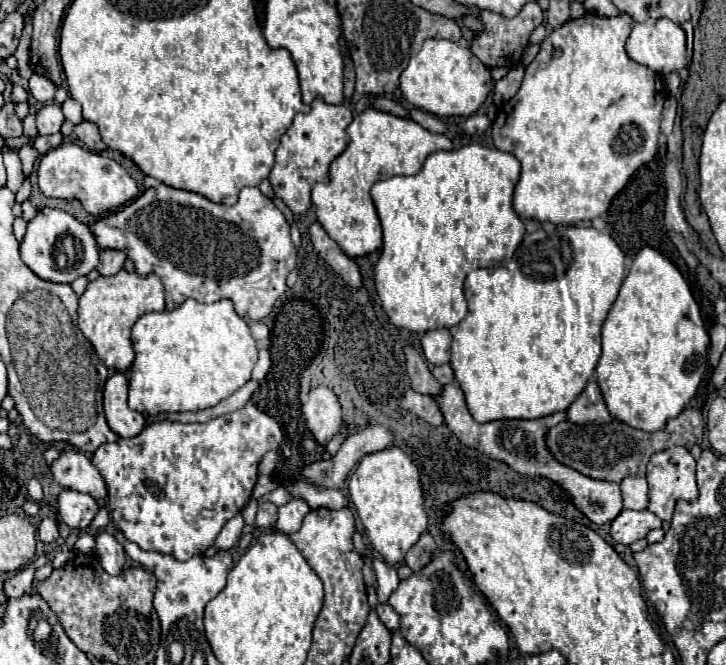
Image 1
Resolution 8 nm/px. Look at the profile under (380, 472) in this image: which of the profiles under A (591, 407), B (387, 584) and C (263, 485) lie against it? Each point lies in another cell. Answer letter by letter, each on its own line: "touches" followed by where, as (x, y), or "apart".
A: apart
B: touches (389, 562)
C: apart

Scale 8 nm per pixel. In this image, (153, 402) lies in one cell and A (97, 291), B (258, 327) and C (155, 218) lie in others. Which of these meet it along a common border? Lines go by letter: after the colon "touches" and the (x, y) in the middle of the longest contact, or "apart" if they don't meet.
A: touches (130, 334)
B: touches (250, 330)
C: touches (209, 303)

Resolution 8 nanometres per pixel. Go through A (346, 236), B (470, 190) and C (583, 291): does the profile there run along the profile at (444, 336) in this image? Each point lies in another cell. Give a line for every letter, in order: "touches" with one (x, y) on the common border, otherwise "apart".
A: apart
B: touches (436, 328)
C: touches (450, 351)

